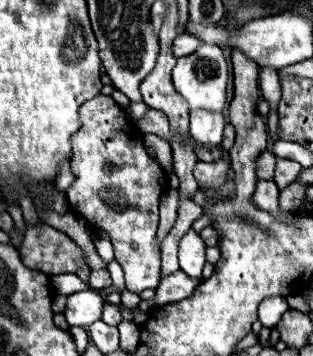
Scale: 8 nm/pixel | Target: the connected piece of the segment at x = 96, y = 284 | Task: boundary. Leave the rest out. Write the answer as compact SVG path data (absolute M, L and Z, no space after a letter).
M102 268L102 270L92 270L88 282L90 282L90 286L96 288L96 290L100 290L100 288L108 288L108 286L112 284L112 282L110 282L110 274L108 274L106 268Z

